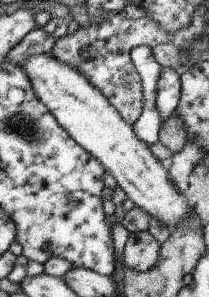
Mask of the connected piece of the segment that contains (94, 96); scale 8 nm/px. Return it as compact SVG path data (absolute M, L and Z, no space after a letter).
M48 53L30 55L19 66L27 73L36 97L55 117L58 125L103 165L126 198L170 229L188 217L193 211L190 202L175 190L168 179L167 169L149 151L149 146L133 134L132 125L117 114L107 99L79 71Z

